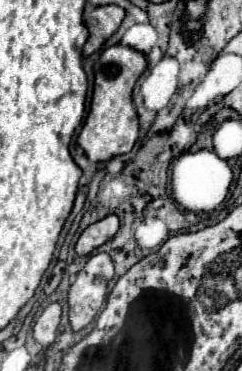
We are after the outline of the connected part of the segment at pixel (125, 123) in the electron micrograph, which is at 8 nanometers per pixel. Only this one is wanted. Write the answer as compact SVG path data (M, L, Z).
M112 45L104 49L94 63L94 95L86 123L78 135L78 145L84 149L90 161L108 161L116 155L128 153L138 139L138 115L132 105L132 87L146 71L146 57L124 45Z

